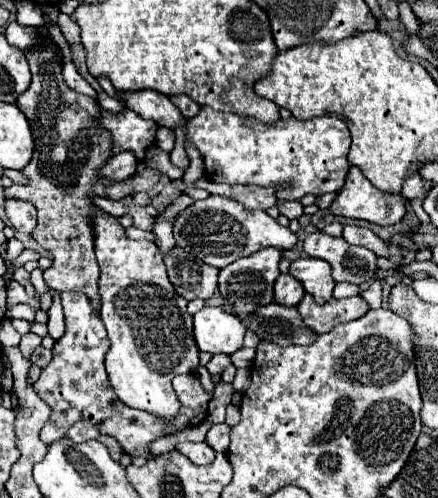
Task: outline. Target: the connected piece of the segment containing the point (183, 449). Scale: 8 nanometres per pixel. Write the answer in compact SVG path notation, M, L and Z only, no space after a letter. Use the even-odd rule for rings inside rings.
M179 443L177 451L195 465L209 465L215 459L215 451L207 443Z

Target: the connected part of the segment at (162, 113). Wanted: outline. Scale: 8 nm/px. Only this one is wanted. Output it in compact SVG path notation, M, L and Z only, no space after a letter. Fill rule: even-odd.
M135 91L135 93L123 93L125 107L139 113L143 119L151 119L157 125L175 129L179 125L185 125L185 117L177 107L169 101L169 97L157 93L157 91Z

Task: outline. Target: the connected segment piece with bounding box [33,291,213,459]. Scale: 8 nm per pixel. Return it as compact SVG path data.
M73 291L61 293L61 303L65 313L65 335L59 341L55 341L53 359L47 367L41 369L41 375L33 385L37 395L51 407L51 417L41 429L43 443L49 445L55 439L61 439L73 423L81 419L91 419L101 433L115 437L125 453L129 453L131 457L151 459L153 455L149 451L149 445L155 439L163 437L165 433L183 431L187 427L195 427L205 421L207 407L209 407L209 401L213 399L213 393L203 389L197 373L185 373L173 379L173 389L177 393L181 409L171 419L157 417L141 409L125 407L125 403L115 399L115 393L107 381L107 373L103 365L107 333L99 313L95 311L91 299L81 293L73 293Z

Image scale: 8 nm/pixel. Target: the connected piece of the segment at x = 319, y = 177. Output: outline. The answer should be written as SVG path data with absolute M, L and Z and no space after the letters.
M201 107L201 111L187 121L185 141L193 145L205 165L205 179L215 183L241 183L241 185L259 185L273 187L277 199L301 199L307 193L325 195L343 187L347 171L351 169L347 161L351 133L343 119L339 117L315 117L313 121L299 121L291 117L289 121L279 121L277 125L263 125L253 117L237 113L217 113L211 107Z

